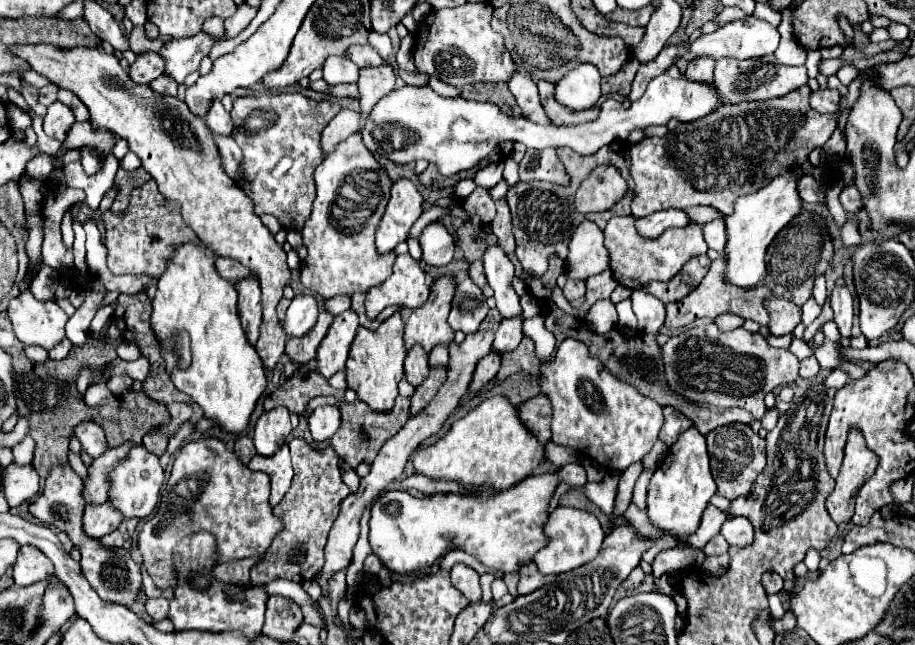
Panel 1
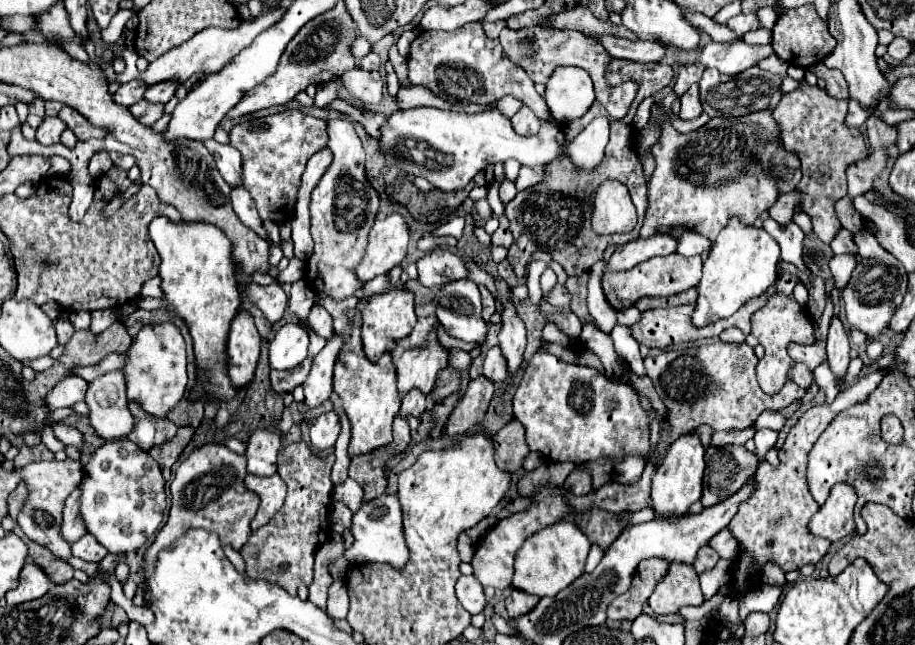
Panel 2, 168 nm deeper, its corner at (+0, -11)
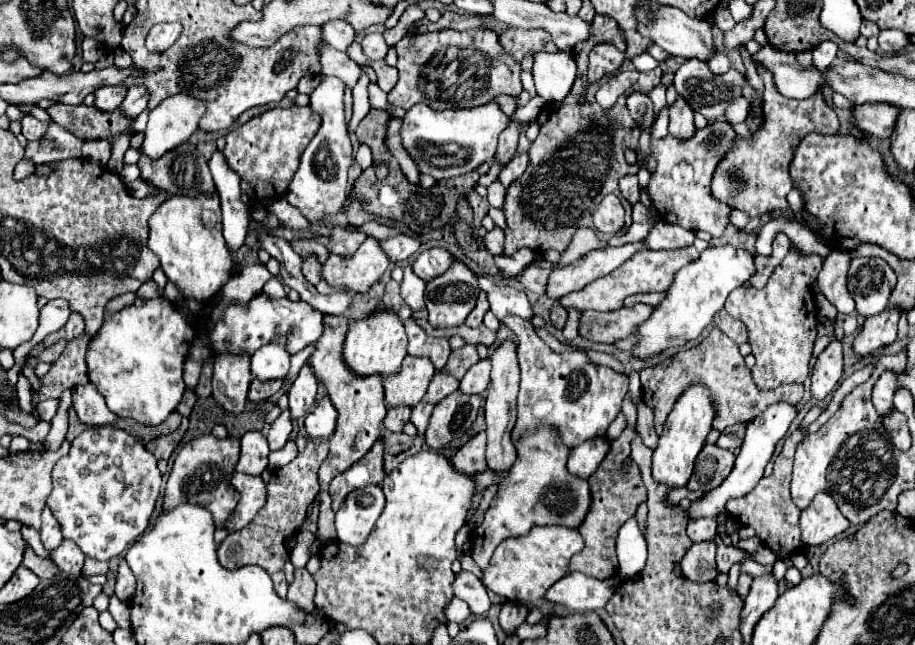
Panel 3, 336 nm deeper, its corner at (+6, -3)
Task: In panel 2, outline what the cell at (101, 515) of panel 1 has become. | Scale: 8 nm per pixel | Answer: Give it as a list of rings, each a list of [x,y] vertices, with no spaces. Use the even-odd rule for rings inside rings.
[[[83,535],[77,543],[73,543],[71,553],[83,561],[95,561],[95,563],[99,563],[107,555],[107,551],[103,551],[103,547],[99,547],[99,543],[91,539],[91,535]]]

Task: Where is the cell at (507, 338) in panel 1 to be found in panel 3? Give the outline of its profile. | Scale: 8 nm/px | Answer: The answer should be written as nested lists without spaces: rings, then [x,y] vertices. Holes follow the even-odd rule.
[[[481,359],[461,379],[461,391],[469,395],[475,395],[475,393],[481,395],[489,387],[489,383],[491,383],[491,363],[489,359]]]

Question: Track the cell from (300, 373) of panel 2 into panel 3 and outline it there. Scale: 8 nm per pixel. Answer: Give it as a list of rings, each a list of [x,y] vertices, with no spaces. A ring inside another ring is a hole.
[[[259,379],[251,381],[251,389],[249,389],[249,401],[261,401],[271,397],[273,393],[277,393],[283,387],[283,379],[273,379],[269,383],[261,383]]]

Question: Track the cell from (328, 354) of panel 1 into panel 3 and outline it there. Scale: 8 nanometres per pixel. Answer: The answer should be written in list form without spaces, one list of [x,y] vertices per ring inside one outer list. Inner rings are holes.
[[[307,361],[289,389],[291,417],[297,419],[297,417],[305,415],[307,411],[311,411],[311,407],[315,403],[315,395],[317,395],[317,377],[315,377],[311,363]]]

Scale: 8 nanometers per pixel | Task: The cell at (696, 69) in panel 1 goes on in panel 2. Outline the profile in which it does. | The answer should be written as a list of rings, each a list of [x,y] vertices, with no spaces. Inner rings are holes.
[[[691,85],[689,91],[681,97],[681,111],[679,111],[679,119],[683,121],[691,121],[697,119],[701,115],[701,103],[699,103],[699,89],[697,85]]]

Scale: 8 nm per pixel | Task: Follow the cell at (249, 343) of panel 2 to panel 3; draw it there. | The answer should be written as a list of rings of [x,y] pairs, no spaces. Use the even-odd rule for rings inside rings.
[[[215,355],[213,357],[213,397],[229,413],[241,413],[247,405],[247,391],[251,383],[249,371],[251,355]]]

